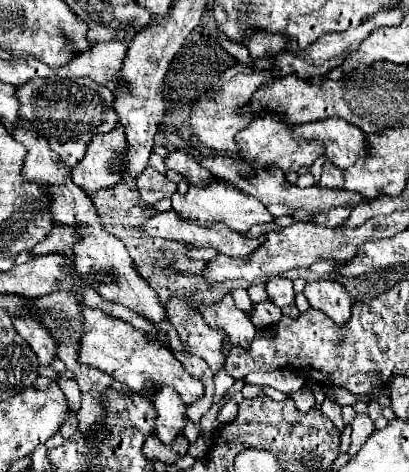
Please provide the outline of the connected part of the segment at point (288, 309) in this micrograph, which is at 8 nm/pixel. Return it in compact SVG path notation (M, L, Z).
M272 277L266 283L266 291L268 297L274 301L276 307L280 307L280 311L284 315L292 315L296 317L300 311L294 305L294 289L292 289L292 281L284 279L284 277Z

